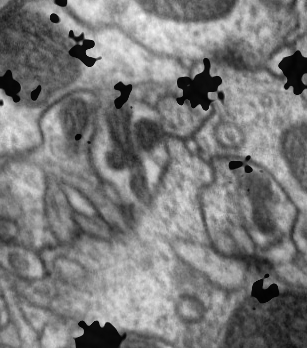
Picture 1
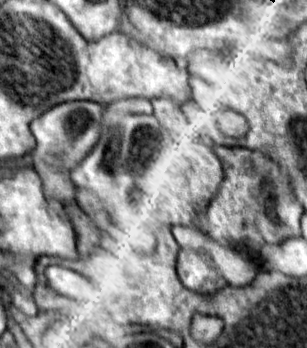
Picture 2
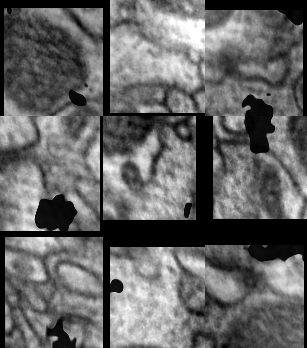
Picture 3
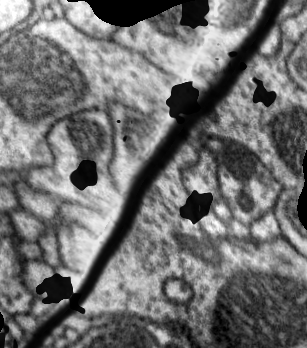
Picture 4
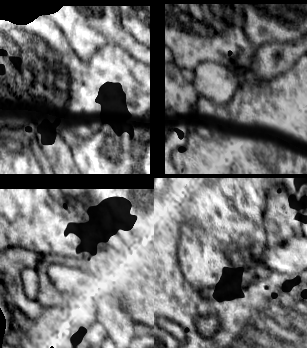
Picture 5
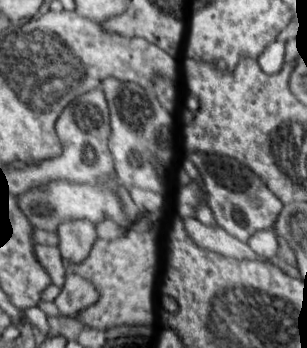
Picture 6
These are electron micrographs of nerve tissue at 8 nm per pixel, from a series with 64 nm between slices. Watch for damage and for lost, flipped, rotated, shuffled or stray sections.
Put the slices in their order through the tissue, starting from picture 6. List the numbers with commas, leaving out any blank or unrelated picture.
6, 4, 1, 3, 2, 5

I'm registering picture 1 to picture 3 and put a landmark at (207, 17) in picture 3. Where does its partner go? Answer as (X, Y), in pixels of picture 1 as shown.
(212, 8)

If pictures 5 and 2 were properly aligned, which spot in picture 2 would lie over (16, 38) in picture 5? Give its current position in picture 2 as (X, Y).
(23, 21)

